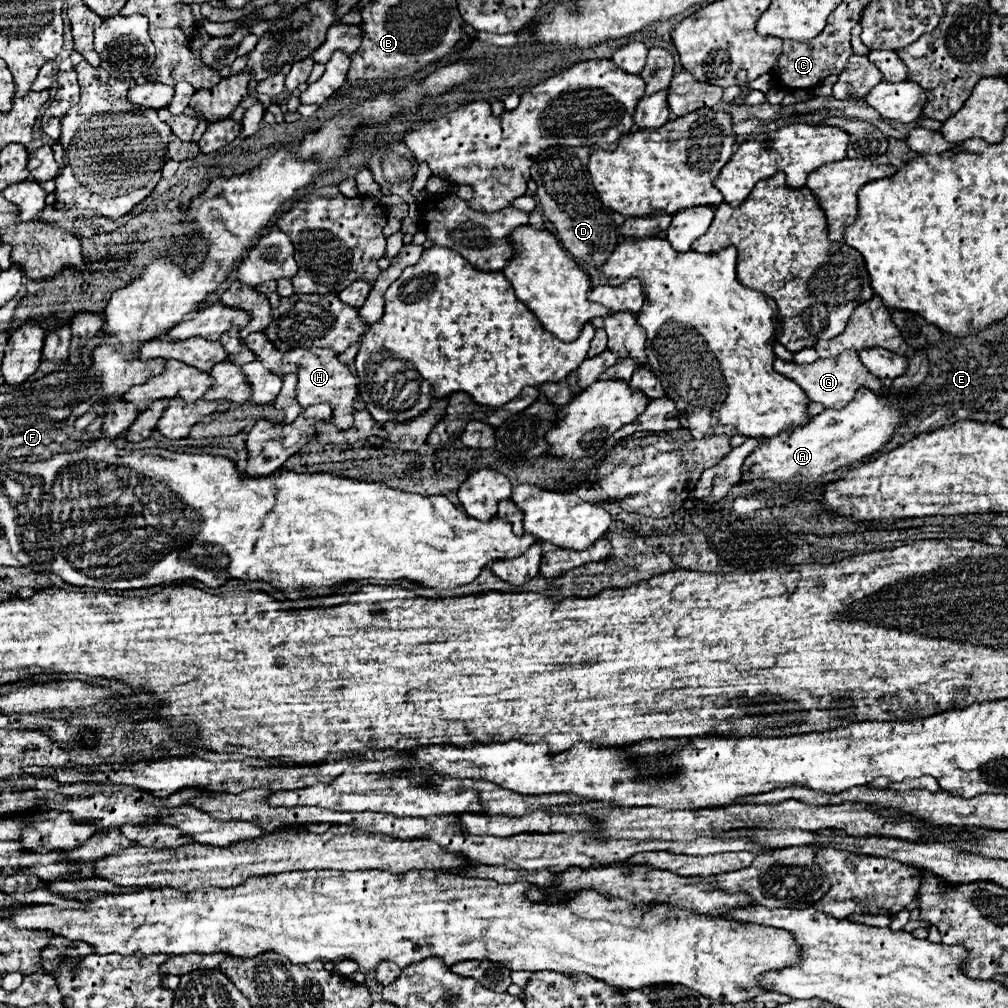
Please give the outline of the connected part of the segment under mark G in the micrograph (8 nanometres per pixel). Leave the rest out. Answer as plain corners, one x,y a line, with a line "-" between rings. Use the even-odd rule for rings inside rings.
844,351
836,359
818,359
812,365
798,365
798,363
774,359
774,369
786,375
788,379
796,381
810,401
822,403
826,409
842,409
848,401
852,401
854,391
858,391
860,387
868,387
876,393
882,391
882,383
860,363
856,351

